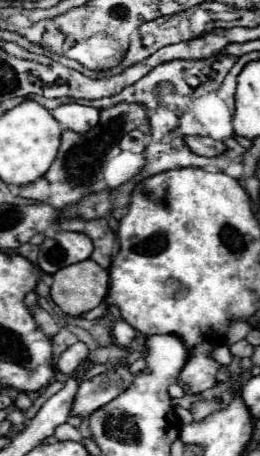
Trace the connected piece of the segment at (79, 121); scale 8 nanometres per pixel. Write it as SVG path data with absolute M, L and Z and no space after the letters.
M65 103L51 113L65 129L71 129L75 133L85 133L87 129L95 127L95 121L99 121L99 109L81 103Z

